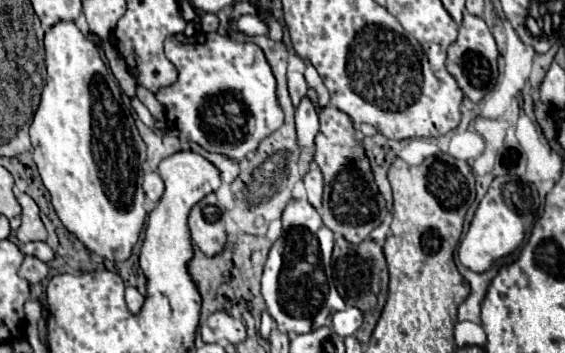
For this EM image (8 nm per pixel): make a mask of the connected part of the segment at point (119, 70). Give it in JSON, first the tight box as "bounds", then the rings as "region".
{"bounds":[102,41,136,97],"region":[[[106,41],[102,47],[104,47],[104,55],[106,55],[106,59],[108,59],[108,65],[110,65],[114,77],[118,79],[122,91],[124,91],[128,97],[134,97],[134,95],[136,95],[136,79],[134,79],[134,73],[132,73],[132,71],[128,69],[128,65],[122,61],[122,57],[118,55],[118,51],[114,49],[112,43]]]}

